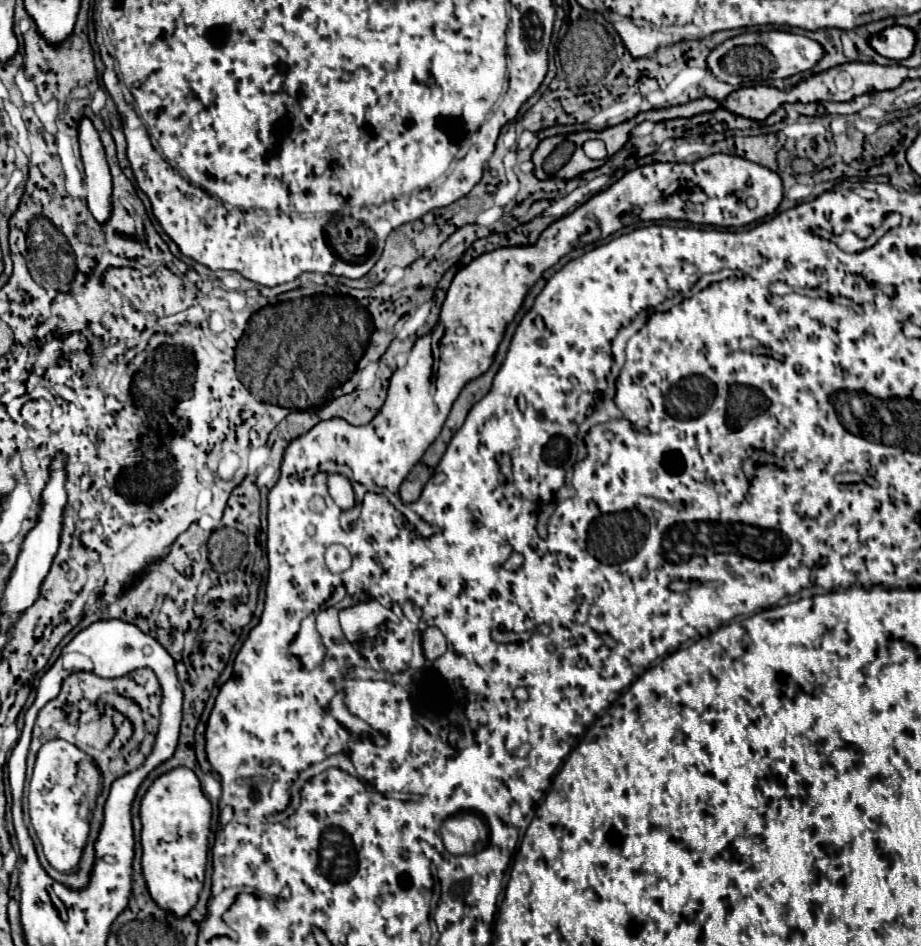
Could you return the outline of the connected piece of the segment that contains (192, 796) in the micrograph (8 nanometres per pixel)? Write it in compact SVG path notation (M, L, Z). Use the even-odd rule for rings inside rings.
M176 768L156 778L142 798L140 818L142 870L148 890L160 908L170 910L176 916L186 916L196 904L204 884L212 820L212 804L204 796L198 776L190 768Z

